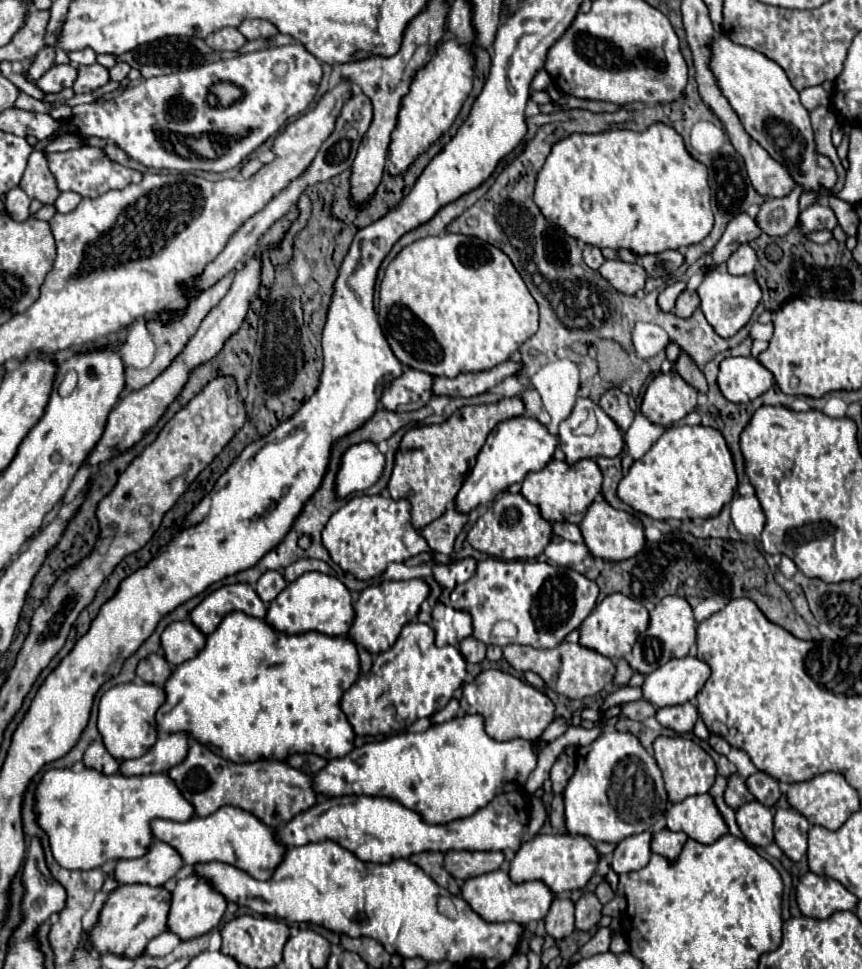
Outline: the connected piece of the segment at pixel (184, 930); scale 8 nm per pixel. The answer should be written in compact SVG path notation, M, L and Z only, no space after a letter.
M189 875L181 881L177 881L177 887L173 889L173 899L171 899L171 911L169 911L169 929L177 933L181 939L193 939L199 935L209 933L215 929L227 909L227 899L215 891L215 887L201 875Z

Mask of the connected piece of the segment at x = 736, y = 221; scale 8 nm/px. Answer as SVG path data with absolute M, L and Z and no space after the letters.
M739 213L737 217L733 217L733 221L729 221L721 241L717 243L715 251L711 253L711 261L709 265L715 267L723 267L727 257L743 243L755 241L761 235L761 227L757 225L755 217L751 217L749 213Z

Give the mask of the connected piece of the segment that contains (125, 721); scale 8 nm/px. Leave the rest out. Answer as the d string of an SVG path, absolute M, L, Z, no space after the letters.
M138 677L129 683L115 685L103 693L99 701L97 727L105 741L105 747L109 749L109 753L113 753L113 757L117 757L119 761L137 759L155 745L157 741L155 713L165 703L165 699L167 695L163 687L145 683Z

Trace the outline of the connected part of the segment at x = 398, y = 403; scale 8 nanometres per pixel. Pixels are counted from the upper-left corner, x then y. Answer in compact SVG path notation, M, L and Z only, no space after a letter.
M405 367L403 373L383 391L381 405L389 411L417 411L433 395L433 375Z

